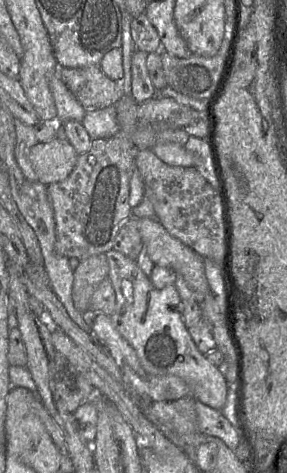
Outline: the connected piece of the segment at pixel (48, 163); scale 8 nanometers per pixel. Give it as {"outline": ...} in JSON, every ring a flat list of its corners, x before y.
{"outline":[[62,135,49,142,39,142,29,151,29,161,44,185,66,179,74,169,78,153]]}

